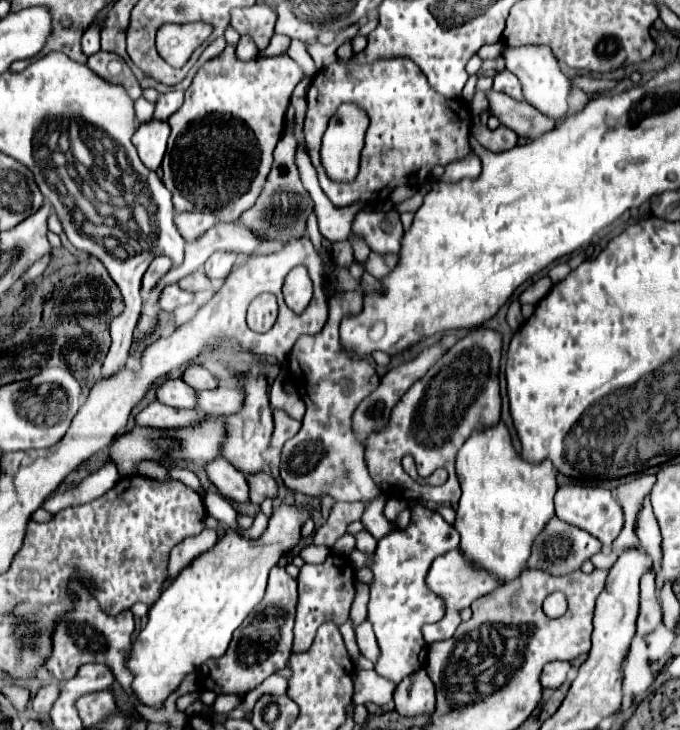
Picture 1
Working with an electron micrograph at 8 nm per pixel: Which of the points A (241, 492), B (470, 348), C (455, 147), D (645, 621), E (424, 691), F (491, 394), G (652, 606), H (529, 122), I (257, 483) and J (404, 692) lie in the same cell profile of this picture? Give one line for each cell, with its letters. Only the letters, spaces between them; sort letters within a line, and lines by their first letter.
A
B F
C
D G
E J
H
I

